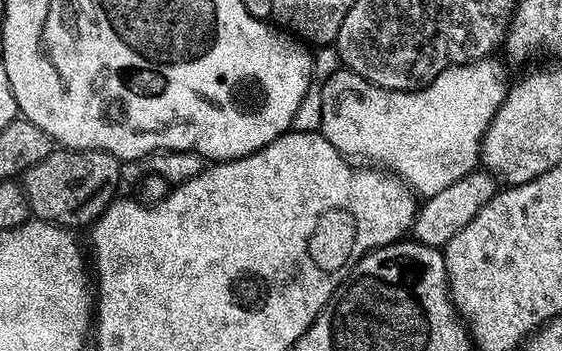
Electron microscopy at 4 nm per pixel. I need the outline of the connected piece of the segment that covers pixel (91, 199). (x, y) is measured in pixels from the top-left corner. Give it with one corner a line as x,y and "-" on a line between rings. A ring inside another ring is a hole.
87,149
55,151
51,157
44,159
24,175
24,188
31,214
37,220
63,227
93,226
119,196
121,168
123,169
123,166
118,158
110,153
93,153

